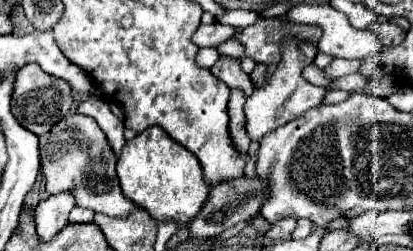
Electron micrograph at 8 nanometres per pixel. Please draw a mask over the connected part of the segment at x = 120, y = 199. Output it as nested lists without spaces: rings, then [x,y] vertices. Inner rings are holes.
[[[72,114],[60,120],[46,136],[40,138],[40,158],[48,194],[70,190],[78,206],[114,218],[122,218],[138,210],[138,206],[134,206],[134,202],[126,200],[122,194],[116,176],[116,156],[96,120],[90,120],[90,116]]]

